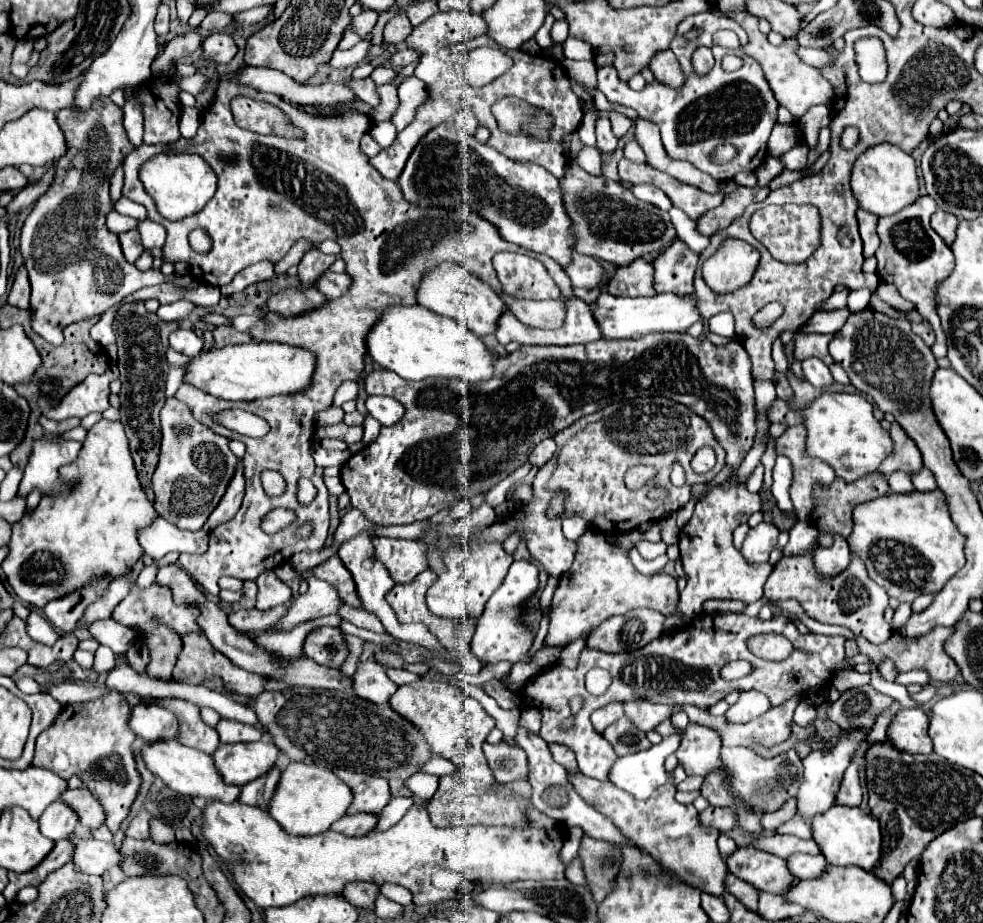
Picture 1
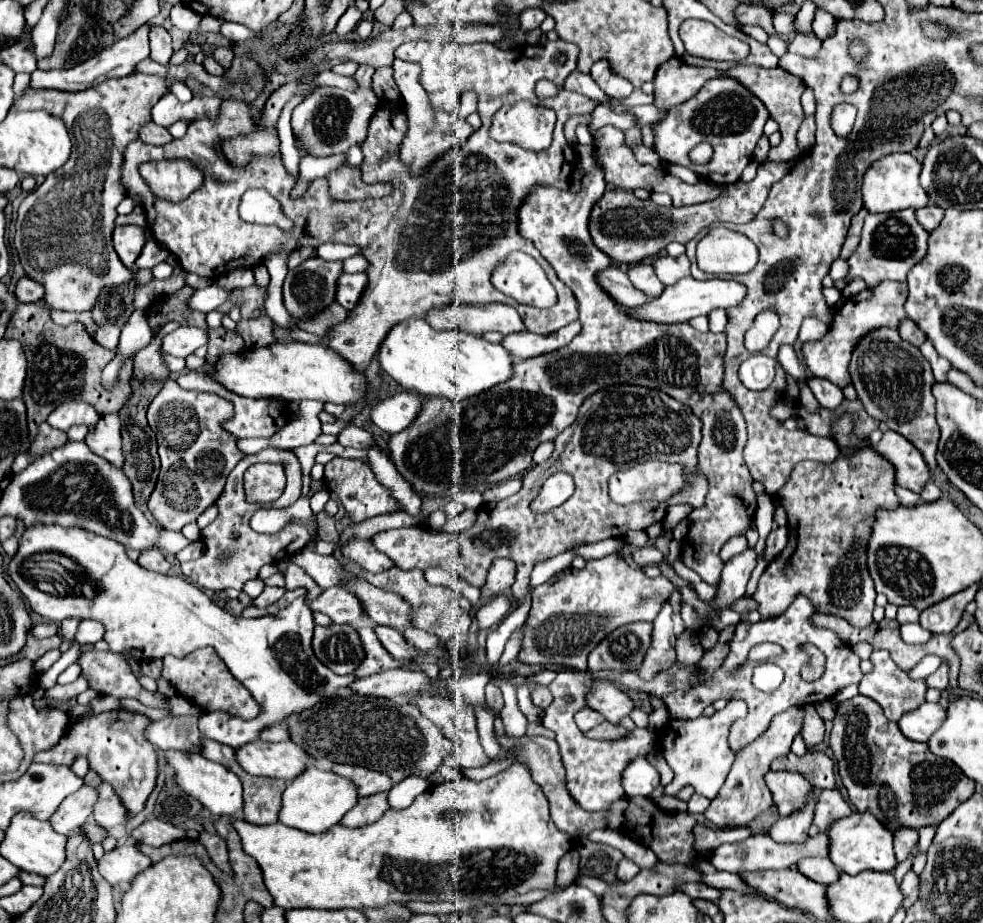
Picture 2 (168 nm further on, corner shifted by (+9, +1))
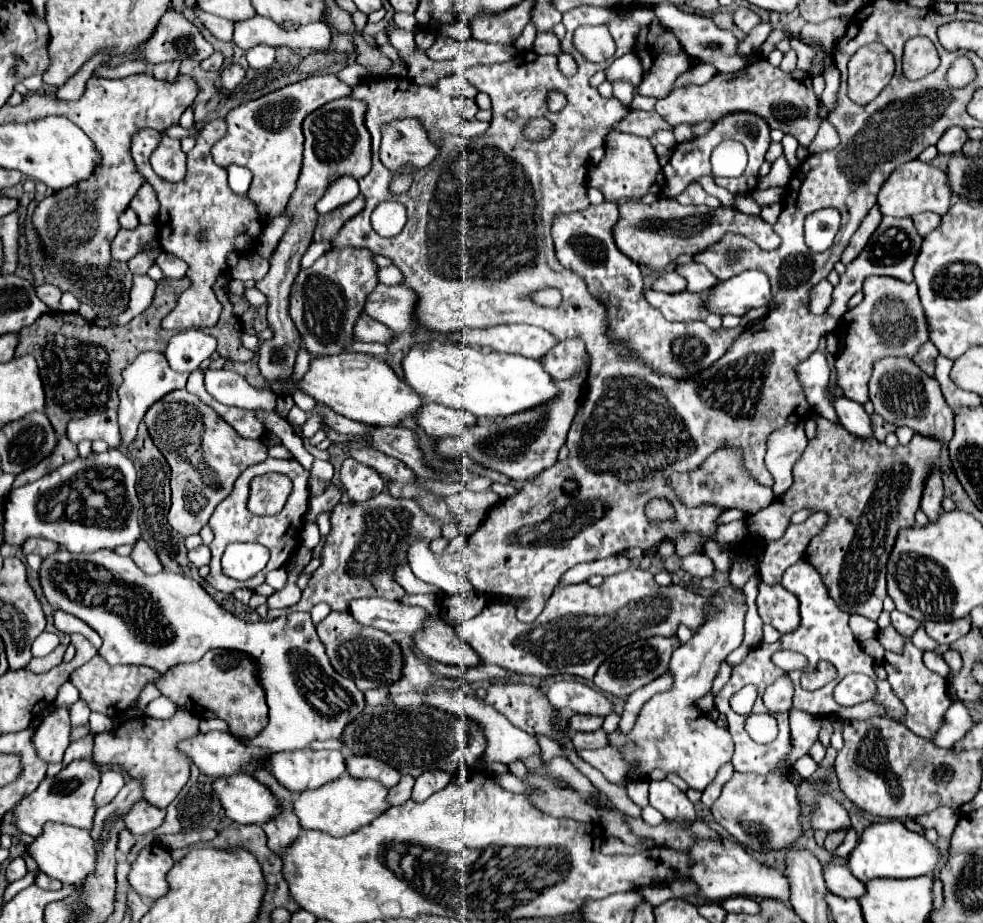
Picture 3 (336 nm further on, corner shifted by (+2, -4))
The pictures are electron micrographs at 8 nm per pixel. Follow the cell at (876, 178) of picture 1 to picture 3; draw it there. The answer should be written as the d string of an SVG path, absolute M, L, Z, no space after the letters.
M920 160L906 162L906 164L898 166L882 184L882 188L878 192L878 206L880 206L882 216L904 218L904 216L914 216L914 214L926 212L926 210L944 216L950 208L950 190L946 186L946 174L938 168L934 168L932 164L926 164Z

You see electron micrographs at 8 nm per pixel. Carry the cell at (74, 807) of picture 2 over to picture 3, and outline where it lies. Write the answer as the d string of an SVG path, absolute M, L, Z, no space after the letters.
M106 770L102 774L100 786L98 786L96 794L94 794L96 808L110 804L110 800L114 800L114 796L120 792L122 786L124 786L124 776L120 772L116 772L116 770Z

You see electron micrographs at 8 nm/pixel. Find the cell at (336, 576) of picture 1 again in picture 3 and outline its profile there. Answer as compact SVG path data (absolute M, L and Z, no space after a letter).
M430 616L430 620L426 620L426 628L414 636L414 644L422 654L442 664L454 664L462 670L480 664L480 658L470 644L458 638L454 626L446 624L440 616Z

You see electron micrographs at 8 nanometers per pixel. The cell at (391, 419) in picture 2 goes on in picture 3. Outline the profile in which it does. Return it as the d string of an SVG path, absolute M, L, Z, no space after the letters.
M424 402L422 408L416 412L416 424L432 438L442 436L460 436L470 426L476 424L476 416L466 410L454 410L440 404Z

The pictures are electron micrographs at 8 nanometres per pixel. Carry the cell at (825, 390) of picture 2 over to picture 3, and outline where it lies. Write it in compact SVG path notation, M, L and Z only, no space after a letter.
M836 398L832 402L836 414L838 414L838 420L840 424L856 434L856 436L862 436L862 438L872 438L872 428L870 428L870 416L864 412L864 406L854 402L854 400L848 400L848 398Z

